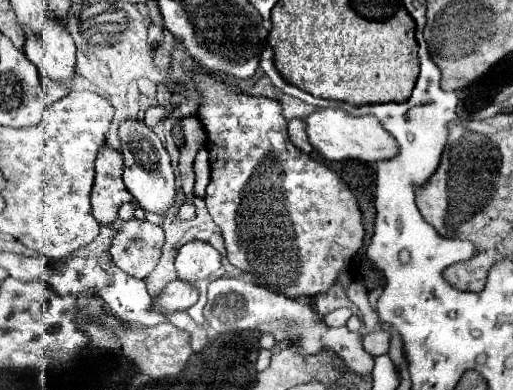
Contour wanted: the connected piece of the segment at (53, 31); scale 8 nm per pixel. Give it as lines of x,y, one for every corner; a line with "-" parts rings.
48,18
44,36
26,38
24,54
32,60
38,72
46,74
52,82
68,86
74,80
76,46
60,20

